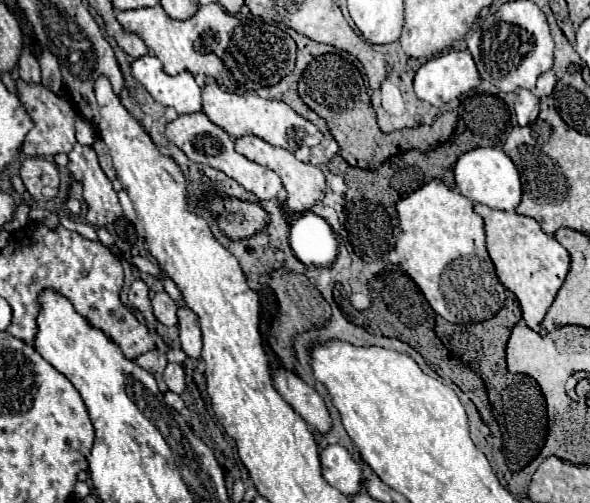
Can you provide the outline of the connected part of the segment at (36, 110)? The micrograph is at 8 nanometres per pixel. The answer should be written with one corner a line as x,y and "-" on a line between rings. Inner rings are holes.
18,81
16,87
20,93
20,101
26,107
28,115
32,117
32,123
34,123
22,143
22,153
24,155
42,155
42,157
68,153
76,143
76,137
74,137
76,113
72,109
72,105
66,99
54,95
52,91
46,91
46,87
42,87
42,85
30,85
30,83

